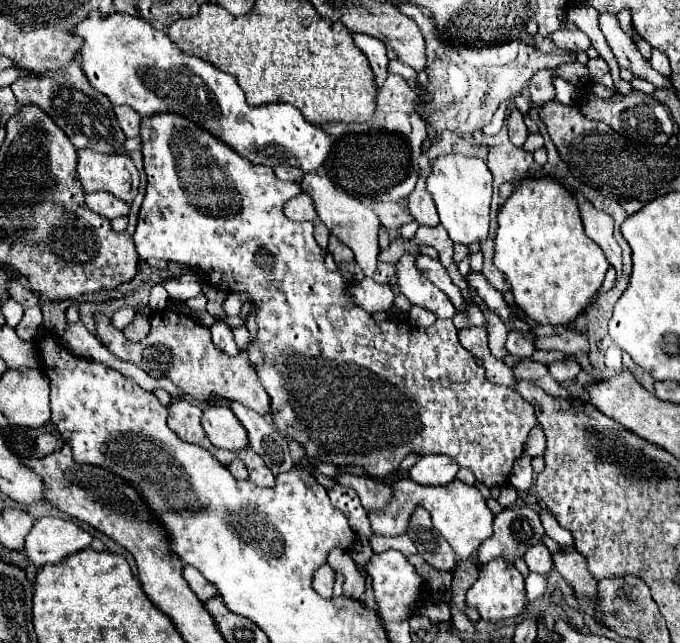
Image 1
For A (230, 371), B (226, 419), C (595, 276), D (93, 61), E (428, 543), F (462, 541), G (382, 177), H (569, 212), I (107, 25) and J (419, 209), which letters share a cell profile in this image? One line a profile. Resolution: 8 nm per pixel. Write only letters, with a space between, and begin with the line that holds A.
A
B
C H
D I
E
F
G
J

